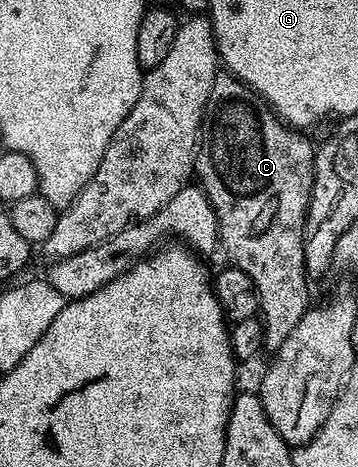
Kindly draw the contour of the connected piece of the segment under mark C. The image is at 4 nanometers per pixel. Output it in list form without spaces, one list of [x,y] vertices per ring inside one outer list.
[[[227,72],[217,73],[214,84],[210,88],[210,96],[208,103],[204,109],[204,124],[200,132],[200,140],[196,151],[196,169],[195,177],[198,179],[199,185],[202,187],[208,199],[212,202],[212,206],[216,210],[216,219],[220,225],[220,241],[219,245],[224,246],[224,250],[228,253],[227,261],[231,265],[237,266],[242,272],[246,272],[246,276],[250,276],[252,288],[258,292],[260,297],[259,319],[264,324],[264,344],[269,351],[275,352],[280,345],[286,340],[286,336],[290,336],[290,332],[294,332],[294,328],[298,324],[298,320],[302,320],[302,316],[310,309],[310,301],[308,302],[308,285],[310,279],[306,268],[304,267],[304,225],[306,224],[306,216],[308,215],[308,205],[310,204],[310,196],[312,195],[312,185],[314,184],[314,168],[316,167],[316,150],[314,142],[307,138],[307,133],[297,132],[295,129],[289,128],[276,111],[264,101],[260,95],[254,93],[248,85],[242,80],[238,80],[232,74]]]

